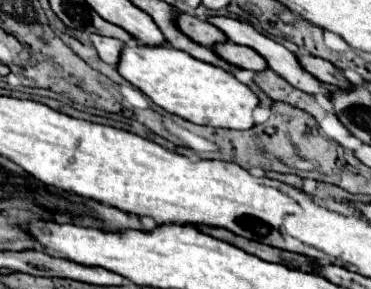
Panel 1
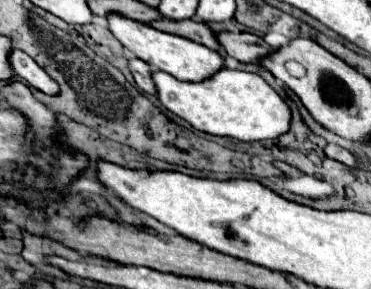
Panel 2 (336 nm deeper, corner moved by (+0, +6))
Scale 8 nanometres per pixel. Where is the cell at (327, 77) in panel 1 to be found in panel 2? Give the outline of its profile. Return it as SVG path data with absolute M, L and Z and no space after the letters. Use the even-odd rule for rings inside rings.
M222 31L222 33L216 33L216 39L224 47L224 51L230 57L238 59L240 63L256 63L260 57L264 57L264 55L268 55L268 51L272 51L272 47L254 33Z

